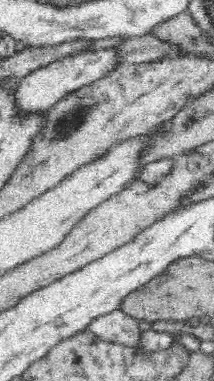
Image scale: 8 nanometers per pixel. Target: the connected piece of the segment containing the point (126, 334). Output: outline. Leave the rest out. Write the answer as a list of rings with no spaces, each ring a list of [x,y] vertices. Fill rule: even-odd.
[[[118,308],[92,318],[85,326],[85,332],[101,341],[124,346],[137,346],[139,340],[138,321]]]

